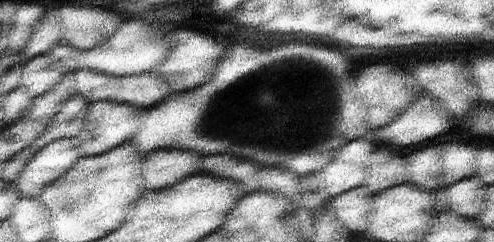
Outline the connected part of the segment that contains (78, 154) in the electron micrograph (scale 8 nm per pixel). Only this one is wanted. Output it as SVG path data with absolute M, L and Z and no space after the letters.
M65 138L40 150L17 180L19 194L41 199L45 189L79 164L83 158L81 146L83 142L78 138Z

